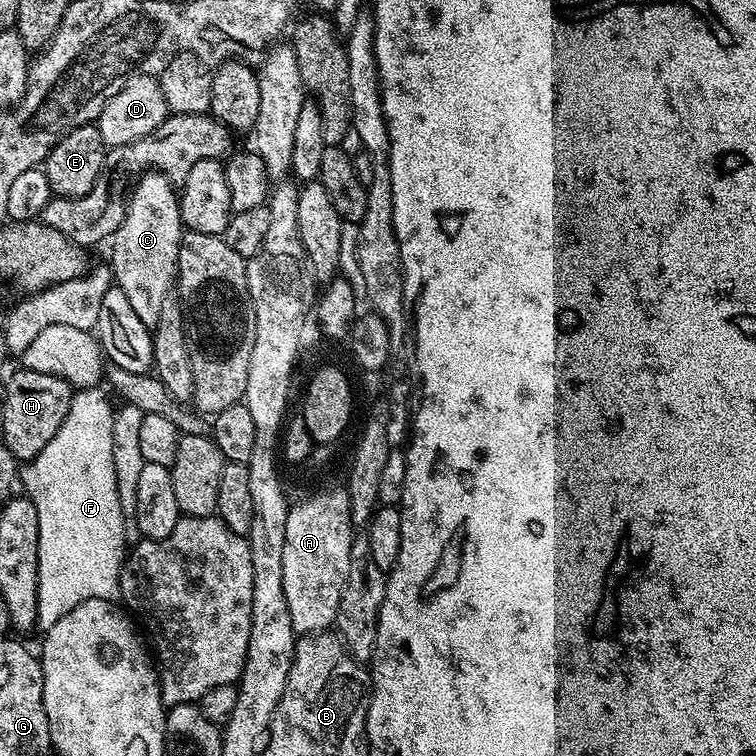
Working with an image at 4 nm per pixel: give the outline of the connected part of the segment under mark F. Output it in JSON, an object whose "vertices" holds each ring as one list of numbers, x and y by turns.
{"vertices":[[103,387,81,388,73,395,70,402,70,410,66,414,66,418,62,422,62,426,58,430,58,434,54,434,54,438,50,438,50,442,46,442,46,446,42,446,42,450,33,460,27,461,21,467,19,483,22,485,23,491,28,499,36,503,38,510,38,598,36,602,36,615,38,624,41,629,47,630,50,626,54,626,54,622,58,622,58,618,62,618,70,610,74,610,74,606,78,606,87,600,107,600,115,601,120,594,120,570,124,567,126,559,126,543,123,534,123,512,119,506,118,487,115,482,114,459,113,459,113,425,114,425,114,405,108,401,109,393,103,392]]}

